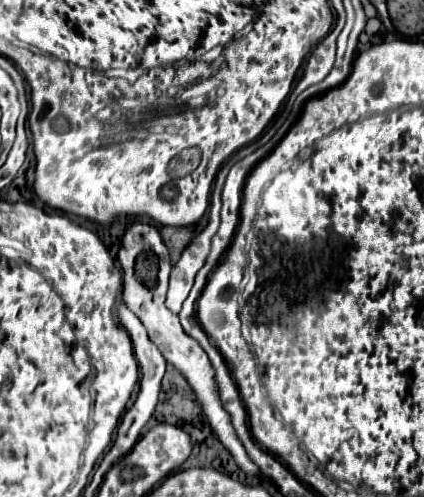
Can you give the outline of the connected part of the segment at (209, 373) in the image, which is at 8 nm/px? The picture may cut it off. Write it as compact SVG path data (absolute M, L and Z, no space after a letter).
M134 222L124 230L122 246L118 250L118 262L124 270L124 302L126 306L140 318L140 322L146 326L150 340L162 350L162 356L168 364L178 368L182 376L188 380L188 384L194 388L198 402L204 408L204 414L216 432L218 440L224 444L224 448L230 450L236 464L250 476L258 476L258 470L254 470L250 458L246 458L246 450L242 450L242 444L238 442L238 436L234 434L234 426L230 426L230 416L222 410L222 404L218 402L218 390L214 390L214 368L210 366L210 360L206 358L206 352L198 346L194 338L190 338L182 326L176 314L172 314L166 308L166 290L168 290L168 278L172 270L170 254L166 244L162 242L162 236L156 226L146 222Z

